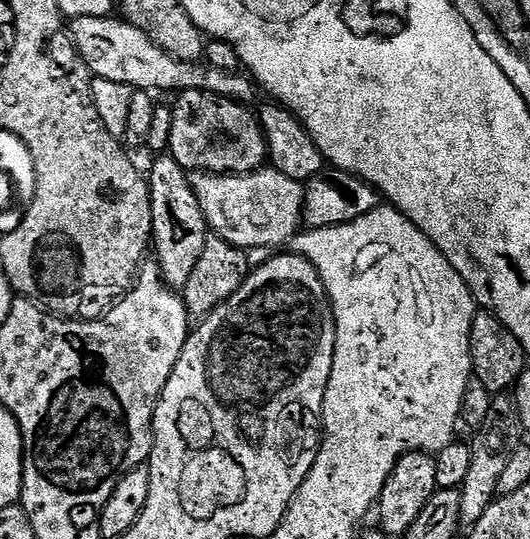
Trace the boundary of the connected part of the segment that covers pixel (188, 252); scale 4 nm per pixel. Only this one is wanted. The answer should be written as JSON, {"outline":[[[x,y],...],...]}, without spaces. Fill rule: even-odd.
{"outline":[[[169,153],[163,154],[150,167],[150,204],[154,226],[153,250],[158,250],[157,268],[167,287],[184,289],[196,269],[196,261],[204,253],[204,245],[211,234],[206,223],[206,211],[196,197],[191,176]]]}

